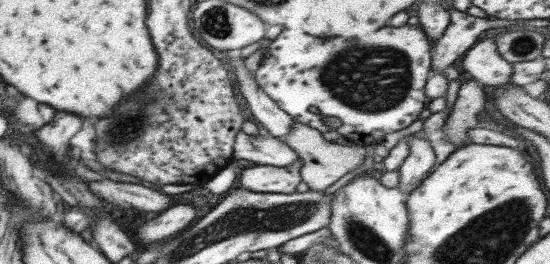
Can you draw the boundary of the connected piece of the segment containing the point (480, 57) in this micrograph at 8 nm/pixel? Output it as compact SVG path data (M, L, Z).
M493 37L474 43L462 57L461 67L482 86L509 82L512 65L497 53Z

